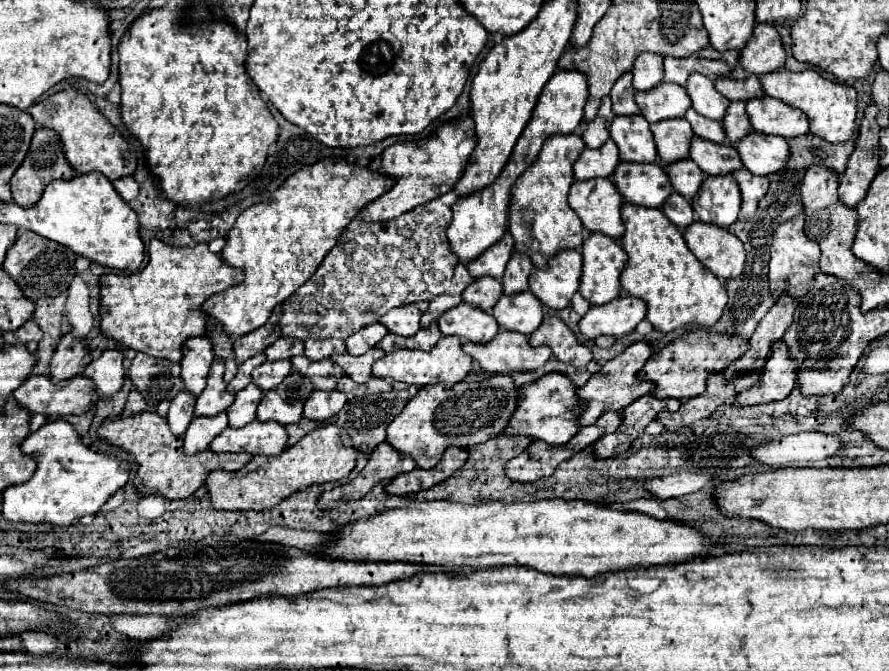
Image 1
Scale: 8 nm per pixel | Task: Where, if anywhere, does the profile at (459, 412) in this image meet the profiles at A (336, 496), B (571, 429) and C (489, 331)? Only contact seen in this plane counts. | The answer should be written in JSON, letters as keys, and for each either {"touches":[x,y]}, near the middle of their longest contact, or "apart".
{"A":{"touches":[401,453]},"B":{"touches":[514,411]},"C":"apart"}

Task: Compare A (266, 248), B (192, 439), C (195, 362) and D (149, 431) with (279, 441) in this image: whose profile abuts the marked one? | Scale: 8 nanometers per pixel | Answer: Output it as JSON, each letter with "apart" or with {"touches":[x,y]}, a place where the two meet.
{"A":"apart","B":{"touches":[217,435]},"C":"apart","D":{"touches":[215,451]}}

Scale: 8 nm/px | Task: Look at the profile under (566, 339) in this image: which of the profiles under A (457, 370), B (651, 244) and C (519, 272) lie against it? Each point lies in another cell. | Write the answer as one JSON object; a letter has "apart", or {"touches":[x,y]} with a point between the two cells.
{"A":"apart","B":"apart","C":"apart"}

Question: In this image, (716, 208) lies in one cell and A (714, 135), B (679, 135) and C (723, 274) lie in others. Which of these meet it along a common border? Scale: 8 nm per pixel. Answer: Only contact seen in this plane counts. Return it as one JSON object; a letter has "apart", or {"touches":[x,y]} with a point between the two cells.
{"A":"apart","B":"apart","C":{"touches":[713,223]}}

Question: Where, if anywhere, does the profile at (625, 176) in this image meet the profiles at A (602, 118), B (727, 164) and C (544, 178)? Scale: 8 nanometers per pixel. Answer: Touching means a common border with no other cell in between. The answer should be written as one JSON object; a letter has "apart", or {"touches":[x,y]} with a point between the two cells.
{"A":"apart","B":"apart","C":"apart"}

